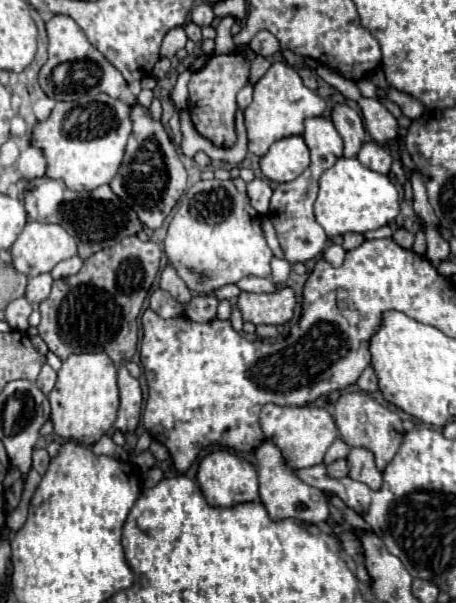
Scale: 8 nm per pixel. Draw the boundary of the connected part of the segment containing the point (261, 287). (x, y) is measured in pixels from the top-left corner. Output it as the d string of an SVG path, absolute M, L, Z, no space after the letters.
M245 277L237 285L241 287L241 291L253 291L253 293L273 293L273 291L277 291L277 287L271 279L261 279L261 277Z

